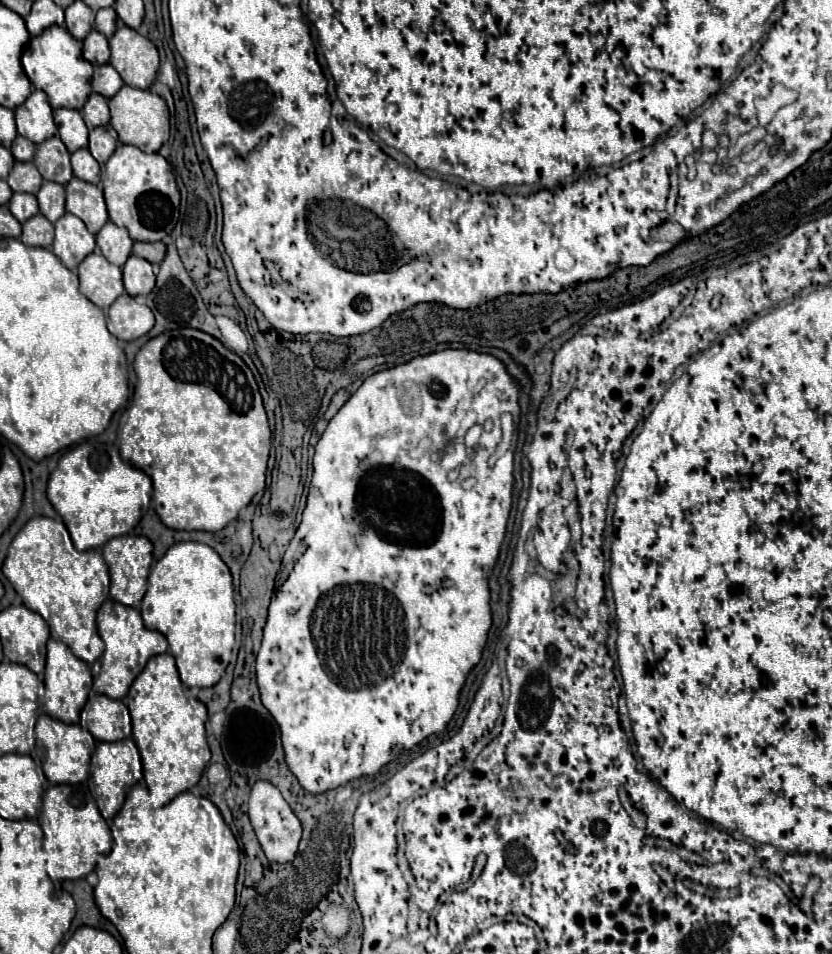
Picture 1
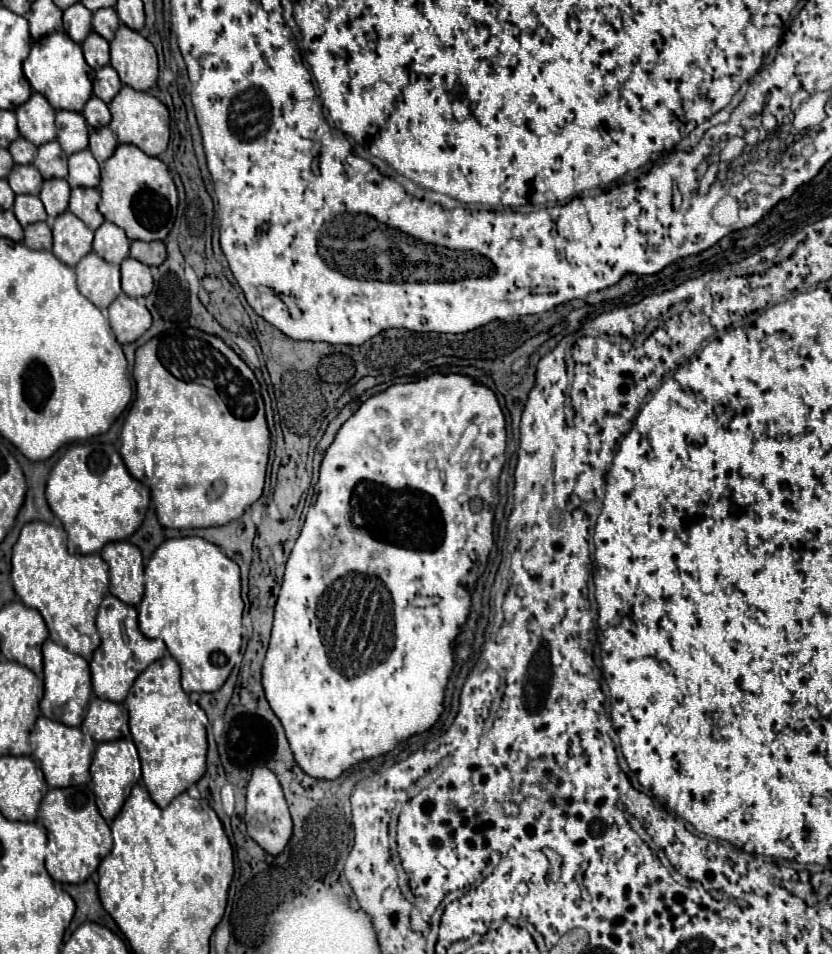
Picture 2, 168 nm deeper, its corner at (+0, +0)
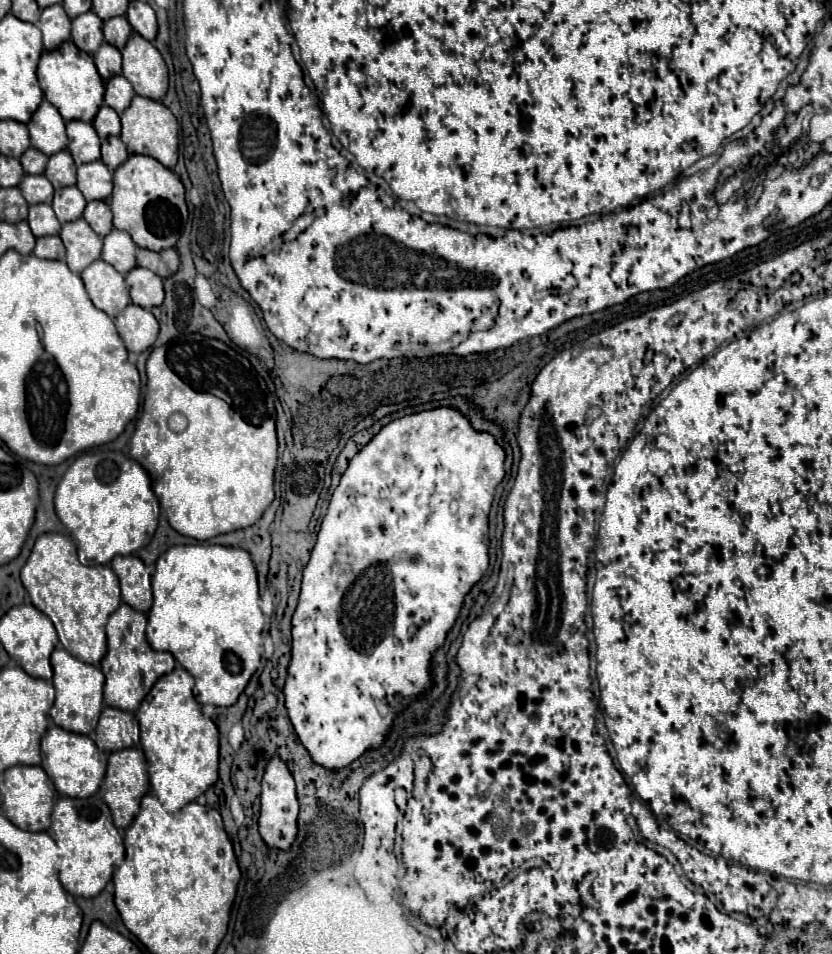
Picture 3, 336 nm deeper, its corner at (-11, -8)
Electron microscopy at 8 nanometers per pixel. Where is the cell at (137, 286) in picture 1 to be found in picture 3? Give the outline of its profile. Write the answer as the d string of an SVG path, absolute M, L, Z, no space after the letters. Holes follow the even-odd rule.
M134 267L132 271L126 273L126 283L130 289L132 303L152 309L164 301L164 287L162 287L162 277L156 273L144 269L144 267Z

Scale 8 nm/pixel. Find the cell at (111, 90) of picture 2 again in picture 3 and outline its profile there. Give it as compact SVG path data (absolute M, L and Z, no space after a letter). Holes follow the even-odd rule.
M116 75L112 77L108 83L106 83L106 95L104 95L104 103L108 107L112 107L116 113L122 113L130 101L134 97L134 89L132 85L128 83L128 79L124 79L122 75Z

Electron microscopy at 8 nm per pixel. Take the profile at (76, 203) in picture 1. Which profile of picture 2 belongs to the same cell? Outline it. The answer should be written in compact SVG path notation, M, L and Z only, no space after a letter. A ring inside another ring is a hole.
M77 187L71 191L71 201L69 201L69 211L75 213L91 231L95 231L105 219L97 209L99 205L99 191L97 189L85 189Z

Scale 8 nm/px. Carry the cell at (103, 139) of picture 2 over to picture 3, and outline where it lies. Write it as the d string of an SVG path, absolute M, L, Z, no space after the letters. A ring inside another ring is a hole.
M112 137L112 139L102 141L102 163L110 171L118 169L126 159L128 159L128 151L126 151L120 137Z

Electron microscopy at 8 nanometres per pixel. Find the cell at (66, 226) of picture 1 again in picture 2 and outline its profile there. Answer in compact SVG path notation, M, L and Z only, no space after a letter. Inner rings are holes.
M71 211L61 213L53 221L53 255L69 267L75 267L81 257L91 251L93 231Z

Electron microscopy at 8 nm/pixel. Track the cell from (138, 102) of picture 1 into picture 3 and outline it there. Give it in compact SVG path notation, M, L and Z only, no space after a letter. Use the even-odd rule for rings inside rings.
M134 95L130 107L120 115L121 133L120 139L126 143L130 153L142 153L158 159L164 167L172 169L176 165L179 152L180 126L172 111L154 99L144 99L140 95Z

